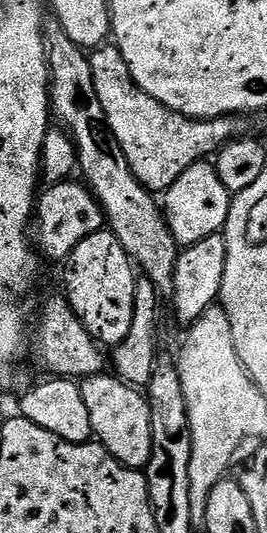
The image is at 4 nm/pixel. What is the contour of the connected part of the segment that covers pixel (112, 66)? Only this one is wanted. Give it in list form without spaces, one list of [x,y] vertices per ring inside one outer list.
[[[113,44],[97,47],[97,49],[89,55],[89,59],[92,79],[96,88],[96,96],[99,98],[100,106],[104,110],[106,123],[110,129],[109,135],[115,138],[120,144],[120,148],[132,168],[136,180],[145,190],[164,192],[172,184],[176,184],[176,180],[180,180],[180,176],[188,168],[192,168],[192,164],[217,155],[218,151],[221,150],[227,142],[234,141],[235,138],[243,133],[243,119],[241,117],[189,118],[180,112],[169,110],[167,106],[160,104],[160,100],[148,96],[148,92],[141,90],[141,88],[130,79],[128,64],[124,60],[124,56],[118,50],[118,47]]]

